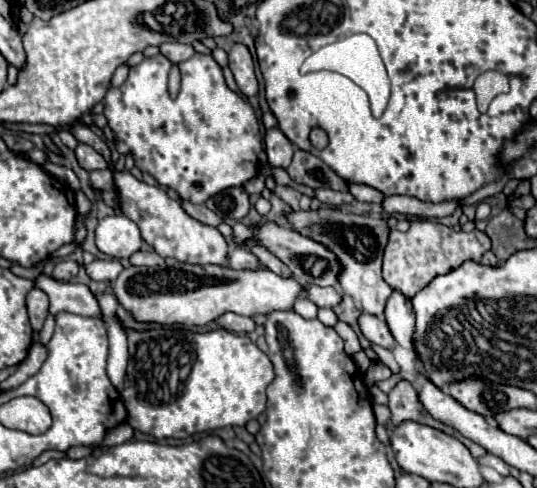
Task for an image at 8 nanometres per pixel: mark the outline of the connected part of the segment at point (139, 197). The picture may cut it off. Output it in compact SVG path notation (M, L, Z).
M75 122L73 128L71 128L73 136L83 142L83 144L89 144L93 146L109 164L109 168L113 170L113 182L115 182L115 188L117 188L117 194L119 194L119 202L121 202L121 210L125 216L129 216L141 230L141 236L143 240L163 258L171 256L171 258L177 258L179 262L187 262L187 264L219 264L219 266L225 266L227 264L227 242L225 238L221 236L221 232L213 226L207 226L207 224L201 224L199 220L191 218L179 204L179 200L171 200L165 190L157 188L157 186L149 186L141 180L137 180L131 172L123 170L115 170L113 162L111 162L111 150L107 148L107 144L95 136L85 124L81 122Z

